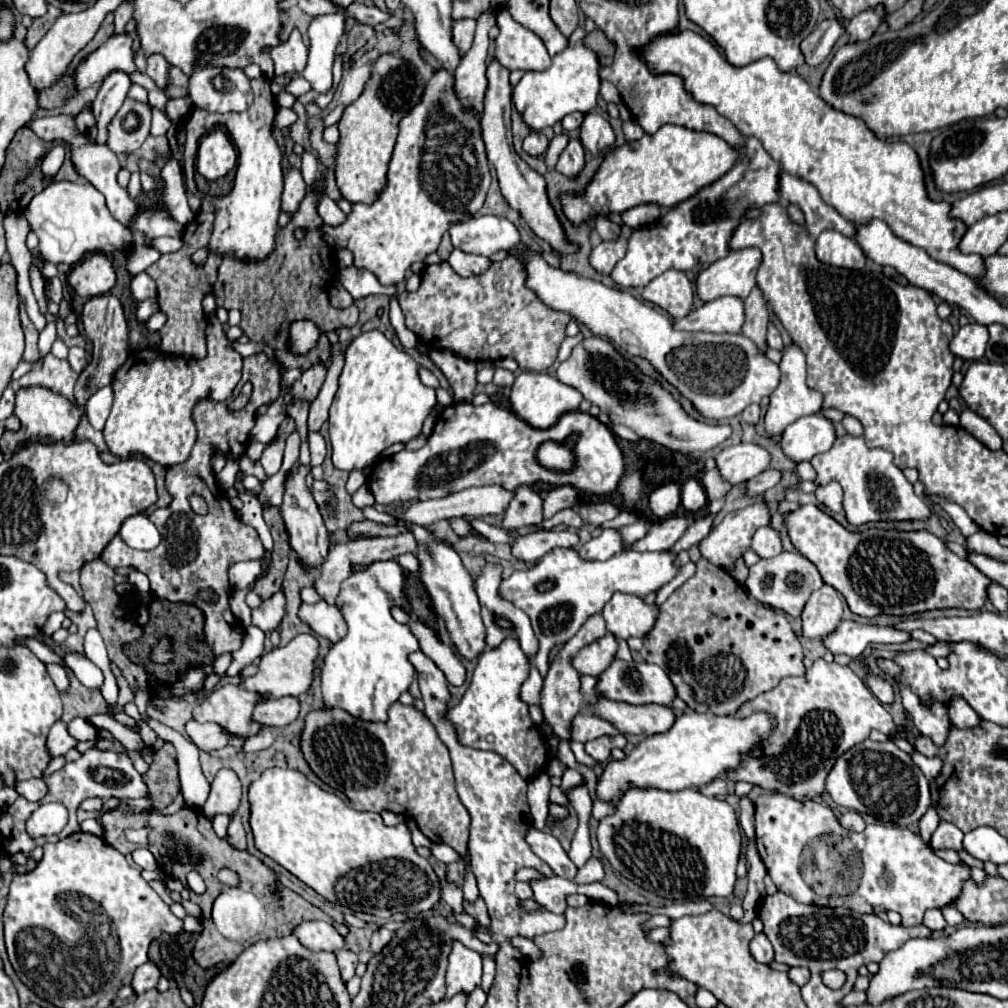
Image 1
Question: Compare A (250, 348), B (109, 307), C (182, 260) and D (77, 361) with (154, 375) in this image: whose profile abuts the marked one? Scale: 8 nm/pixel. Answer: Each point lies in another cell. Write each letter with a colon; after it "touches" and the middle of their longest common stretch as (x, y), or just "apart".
A: touches (236, 350)
B: touches (118, 368)
C: touches (191, 356)
D: apart

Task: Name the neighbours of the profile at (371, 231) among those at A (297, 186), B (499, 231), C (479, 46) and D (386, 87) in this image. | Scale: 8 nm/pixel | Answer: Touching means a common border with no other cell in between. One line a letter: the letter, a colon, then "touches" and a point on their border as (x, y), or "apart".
A: apart
B: touches (460, 220)
C: touches (461, 99)
D: touches (393, 148)

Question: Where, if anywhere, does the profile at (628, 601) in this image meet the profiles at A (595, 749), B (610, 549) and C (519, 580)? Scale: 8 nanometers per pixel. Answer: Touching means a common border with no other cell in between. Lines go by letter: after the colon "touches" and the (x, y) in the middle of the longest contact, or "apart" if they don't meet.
A: apart
B: apart
C: touches (620, 592)

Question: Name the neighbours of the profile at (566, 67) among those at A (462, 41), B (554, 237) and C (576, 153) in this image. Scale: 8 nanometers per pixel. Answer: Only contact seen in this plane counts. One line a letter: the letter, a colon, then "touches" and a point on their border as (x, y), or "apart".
A: apart
B: touches (510, 94)
C: apart

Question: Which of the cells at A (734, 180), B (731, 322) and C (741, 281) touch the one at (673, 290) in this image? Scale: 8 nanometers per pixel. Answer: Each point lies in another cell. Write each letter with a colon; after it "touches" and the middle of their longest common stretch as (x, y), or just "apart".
A: touches (661, 273)
B: touches (683, 316)
C: touches (694, 286)

